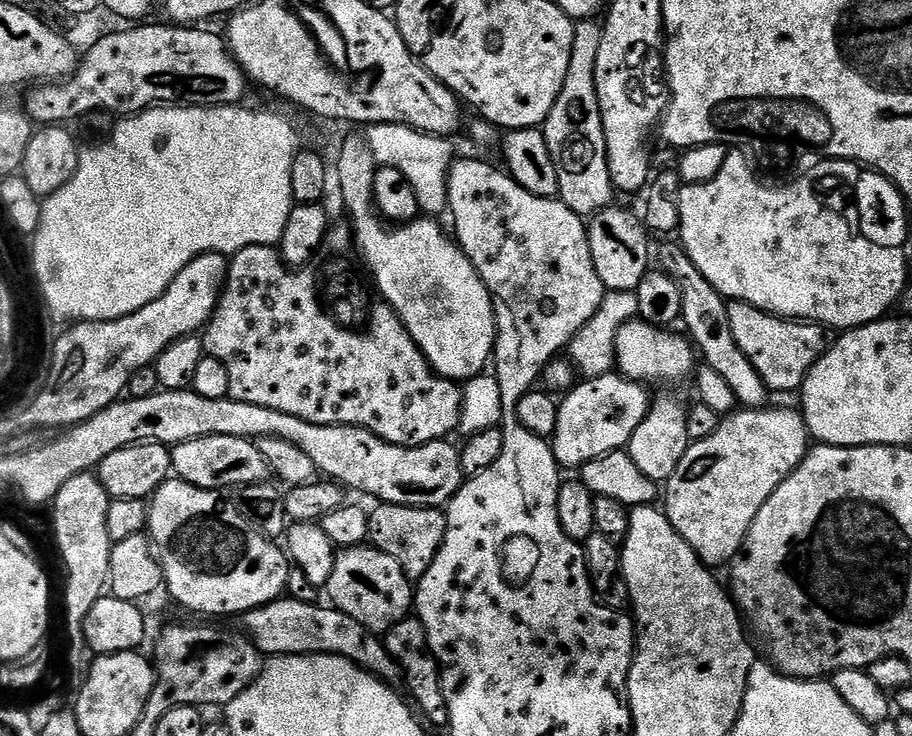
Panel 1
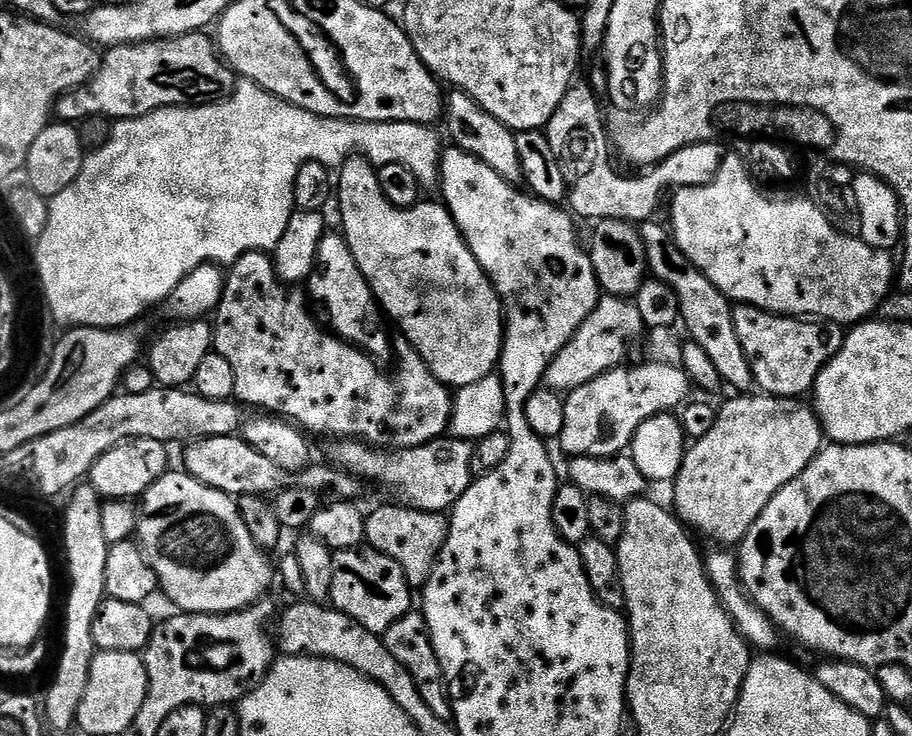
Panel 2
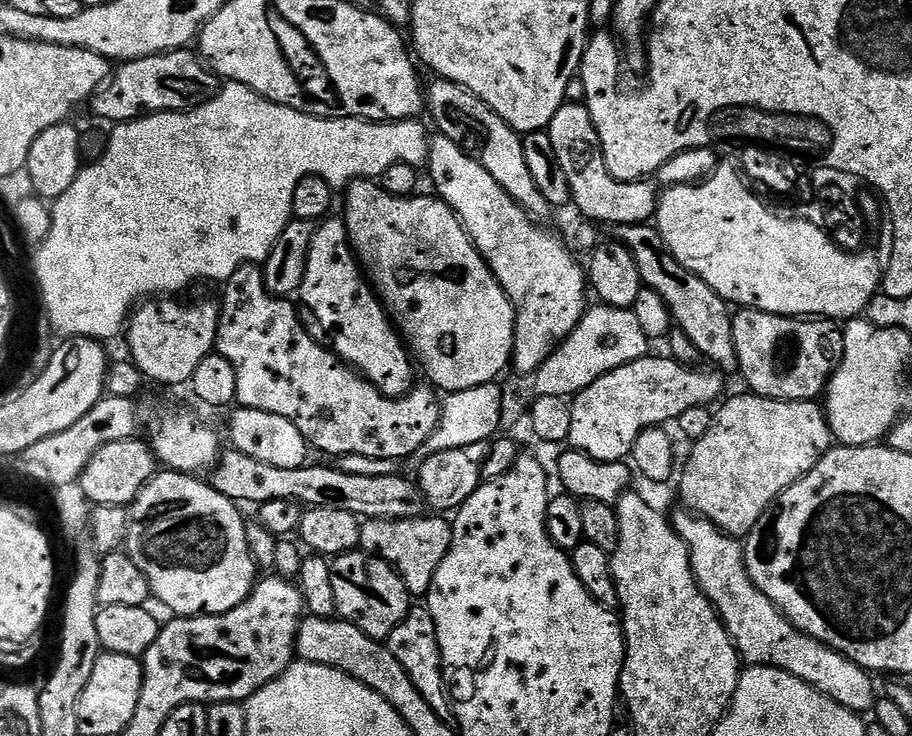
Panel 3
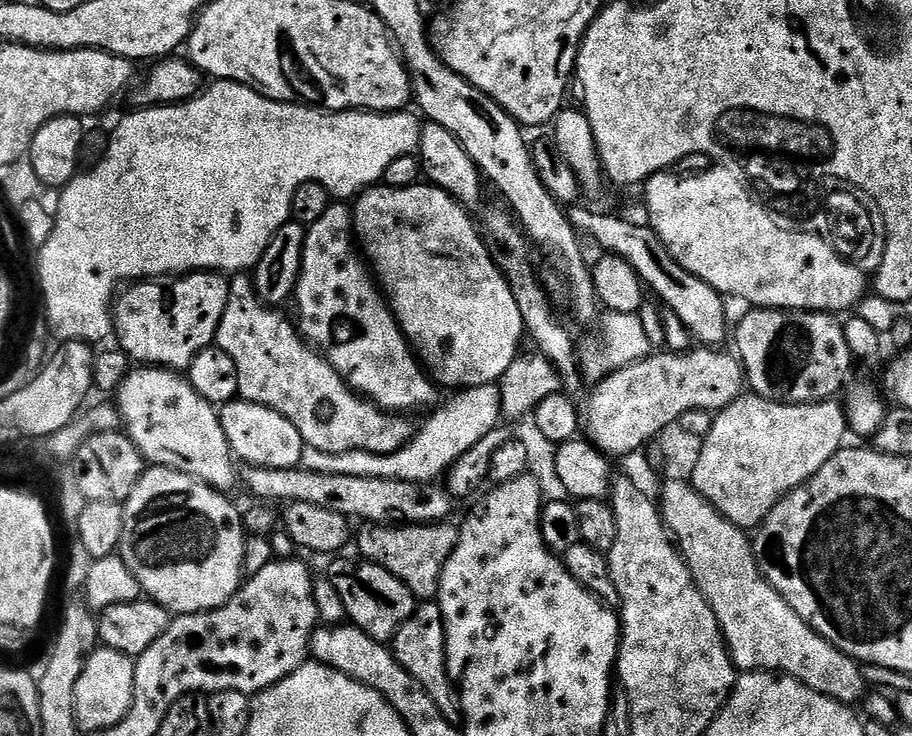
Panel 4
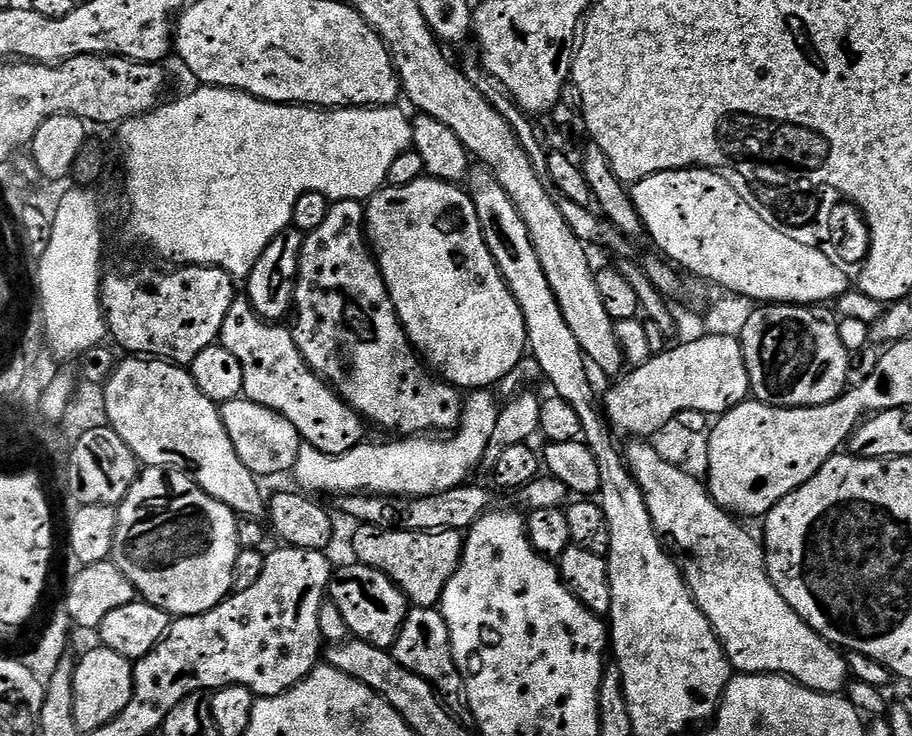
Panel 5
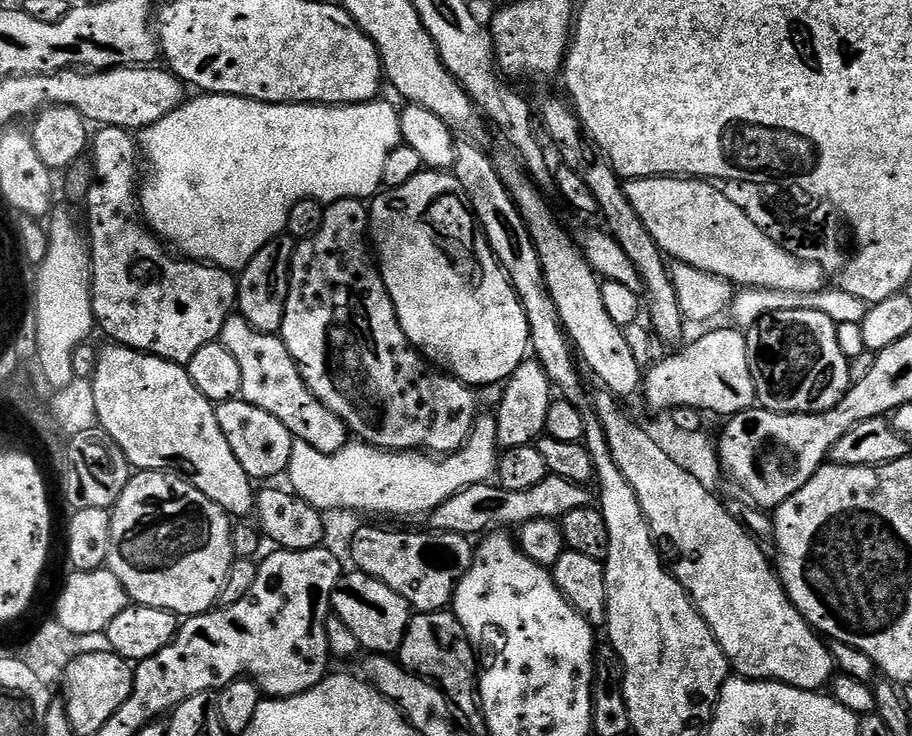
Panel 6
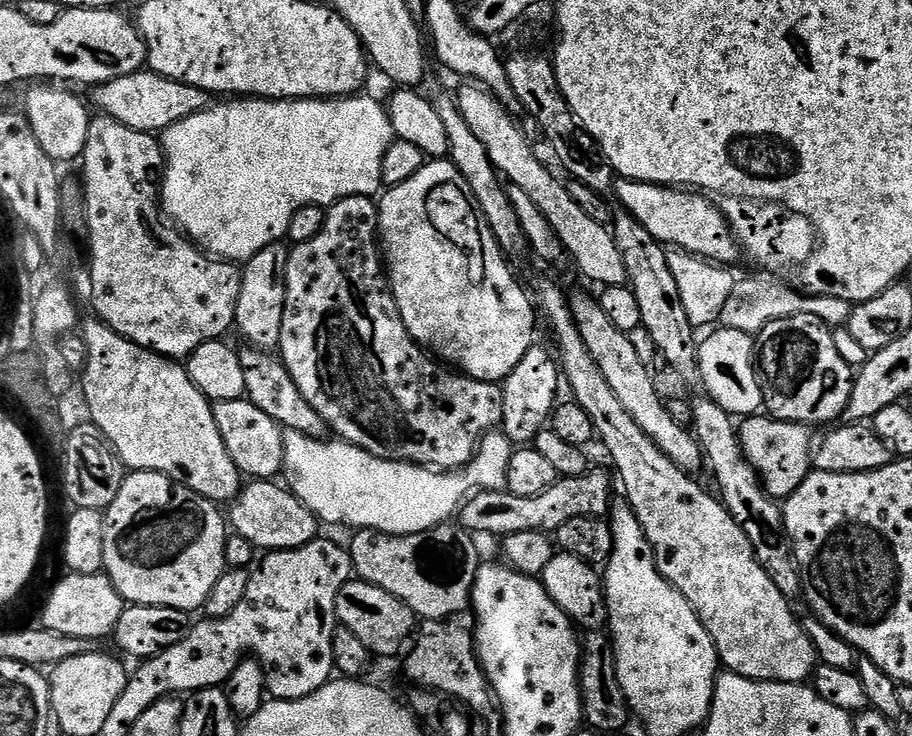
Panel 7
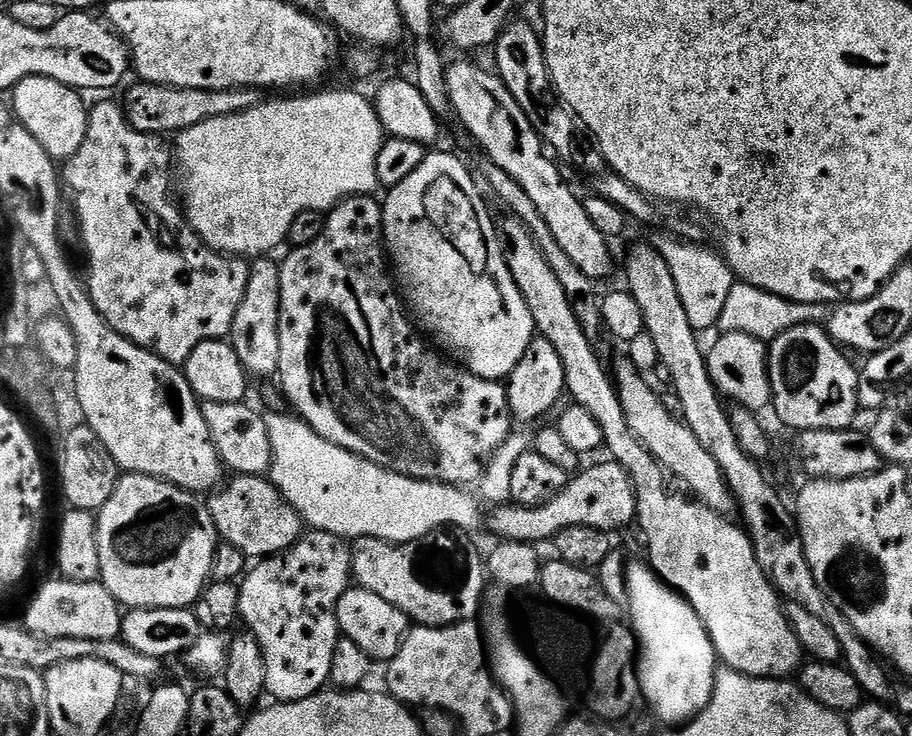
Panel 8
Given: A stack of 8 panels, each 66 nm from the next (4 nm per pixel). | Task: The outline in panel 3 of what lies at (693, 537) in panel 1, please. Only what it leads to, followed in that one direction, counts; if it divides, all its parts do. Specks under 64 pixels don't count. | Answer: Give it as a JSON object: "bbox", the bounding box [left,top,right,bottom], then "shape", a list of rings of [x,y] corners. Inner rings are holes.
{"bbox":[680,394,834,538],"shape":[[[747,394],[748,396],[732,396],[728,401],[725,399],[723,403],[715,409],[712,425],[707,434],[702,439],[695,441],[691,445],[692,453],[688,456],[688,461],[684,464],[684,473],[680,476],[680,496],[684,499],[683,507],[689,512],[695,512],[697,516],[703,516],[705,520],[709,520],[714,526],[718,526],[728,536],[737,538],[747,537],[750,530],[754,530],[754,526],[758,522],[758,518],[762,518],[762,514],[766,514],[768,507],[783,494],[791,484],[798,482],[808,471],[821,460],[828,449],[833,447],[834,437],[832,428],[828,425],[828,418],[823,407],[819,408],[816,400],[771,400],[765,396],[757,396],[755,394]]]}

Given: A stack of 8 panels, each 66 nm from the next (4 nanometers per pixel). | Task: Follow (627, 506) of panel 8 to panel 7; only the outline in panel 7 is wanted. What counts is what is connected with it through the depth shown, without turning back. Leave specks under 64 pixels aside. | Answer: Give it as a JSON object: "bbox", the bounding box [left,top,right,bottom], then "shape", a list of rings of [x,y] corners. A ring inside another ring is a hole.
{"bbox":[458,468,614,538],"shape":[[[595,468],[583,472],[581,476],[559,477],[554,482],[554,486],[550,486],[550,490],[542,490],[542,494],[534,494],[534,498],[521,498],[518,494],[510,494],[507,490],[477,491],[469,495],[463,503],[458,513],[459,527],[467,528],[473,534],[489,532],[492,536],[503,538],[510,534],[518,534],[522,530],[555,534],[558,526],[563,526],[569,518],[607,517],[614,499],[612,493],[614,480],[602,469]]]}

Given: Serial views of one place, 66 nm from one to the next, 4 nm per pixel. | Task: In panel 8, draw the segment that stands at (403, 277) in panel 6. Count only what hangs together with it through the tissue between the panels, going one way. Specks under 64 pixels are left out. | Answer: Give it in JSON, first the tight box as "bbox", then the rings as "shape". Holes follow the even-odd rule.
{"bbox":[383,151,537,382],"shape":[[[429,151],[424,157],[422,166],[418,166],[418,170],[414,170],[414,174],[410,174],[410,178],[398,182],[398,186],[387,189],[385,196],[388,197],[383,197],[384,246],[391,263],[394,265],[394,276],[398,281],[398,291],[406,301],[407,311],[410,313],[411,319],[427,333],[431,343],[437,349],[447,353],[455,363],[467,368],[469,372],[473,372],[476,376],[504,382],[507,381],[509,374],[514,370],[514,366],[518,366],[518,362],[522,362],[522,354],[526,354],[526,346],[530,346],[530,342],[537,335],[536,323],[526,306],[526,298],[522,298],[522,294],[510,274],[508,263],[504,261],[504,250],[498,235],[498,224],[495,219],[492,221],[492,212],[488,209],[487,202],[484,201],[485,193],[482,191],[477,177],[473,173],[472,176],[468,173],[467,166],[458,157],[451,156],[448,152]]]}

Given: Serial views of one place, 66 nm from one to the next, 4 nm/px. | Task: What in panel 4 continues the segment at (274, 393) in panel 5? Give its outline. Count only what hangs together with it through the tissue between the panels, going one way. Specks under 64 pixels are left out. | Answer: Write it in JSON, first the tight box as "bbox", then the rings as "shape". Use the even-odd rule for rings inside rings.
{"bbox":[215,274,417,454],"shape":[[[236,274],[228,282],[228,301],[222,314],[222,322],[216,331],[215,347],[226,350],[238,366],[239,399],[250,404],[261,404],[286,418],[302,434],[305,445],[326,454],[346,454],[347,452],[369,452],[370,454],[394,454],[405,448],[416,435],[417,425],[412,425],[413,417],[408,414],[386,412],[371,400],[355,393],[340,377],[313,345],[300,335],[297,325],[283,316],[283,311],[264,305],[256,297],[256,285],[248,274]]]}

